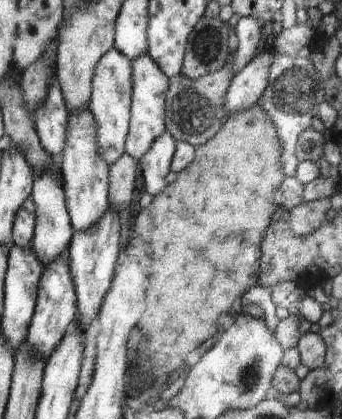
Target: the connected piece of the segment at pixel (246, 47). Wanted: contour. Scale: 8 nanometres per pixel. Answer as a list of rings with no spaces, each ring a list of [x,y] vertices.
[[[247,16],[239,19],[234,29],[238,39],[238,48],[232,62],[234,73],[257,55],[257,47],[261,41],[261,27],[262,24],[254,17]]]

